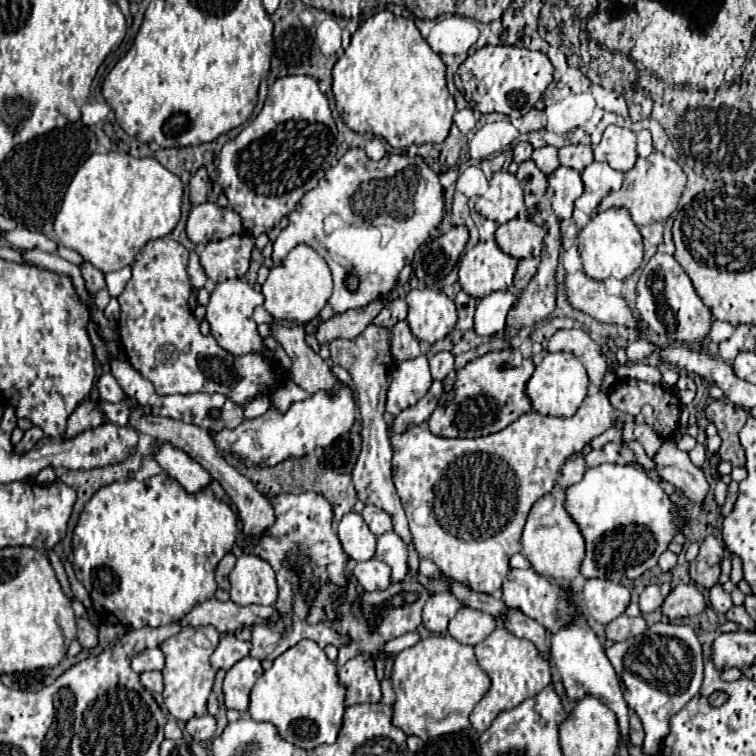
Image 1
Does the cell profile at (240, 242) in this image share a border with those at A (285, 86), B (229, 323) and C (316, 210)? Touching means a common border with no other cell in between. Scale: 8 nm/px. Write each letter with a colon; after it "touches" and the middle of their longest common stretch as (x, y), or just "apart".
A: touches (248, 234)
B: touches (231, 278)
C: apart

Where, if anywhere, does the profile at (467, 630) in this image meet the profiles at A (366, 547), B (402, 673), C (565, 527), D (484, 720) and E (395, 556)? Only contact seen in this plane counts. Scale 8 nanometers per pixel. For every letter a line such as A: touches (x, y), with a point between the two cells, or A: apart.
A: apart
B: touches (459, 641)
C: apart
D: touches (488, 636)
E: apart

